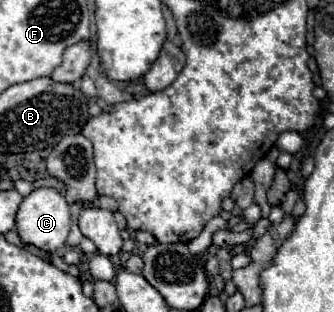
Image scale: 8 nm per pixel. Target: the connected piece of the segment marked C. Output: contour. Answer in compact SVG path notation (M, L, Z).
M34 188L20 204L16 214L16 230L24 244L32 244L44 252L56 252L66 244L68 232L72 226L70 206L66 196L56 188Z

